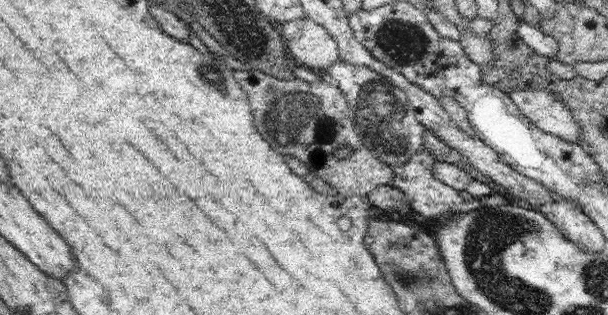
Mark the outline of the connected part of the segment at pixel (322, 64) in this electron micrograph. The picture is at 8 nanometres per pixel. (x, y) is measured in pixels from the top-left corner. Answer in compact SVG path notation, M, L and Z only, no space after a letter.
M307 16L281 24L279 28L286 48L291 51L291 59L304 64L322 79L329 79L329 66L339 58L333 37Z

